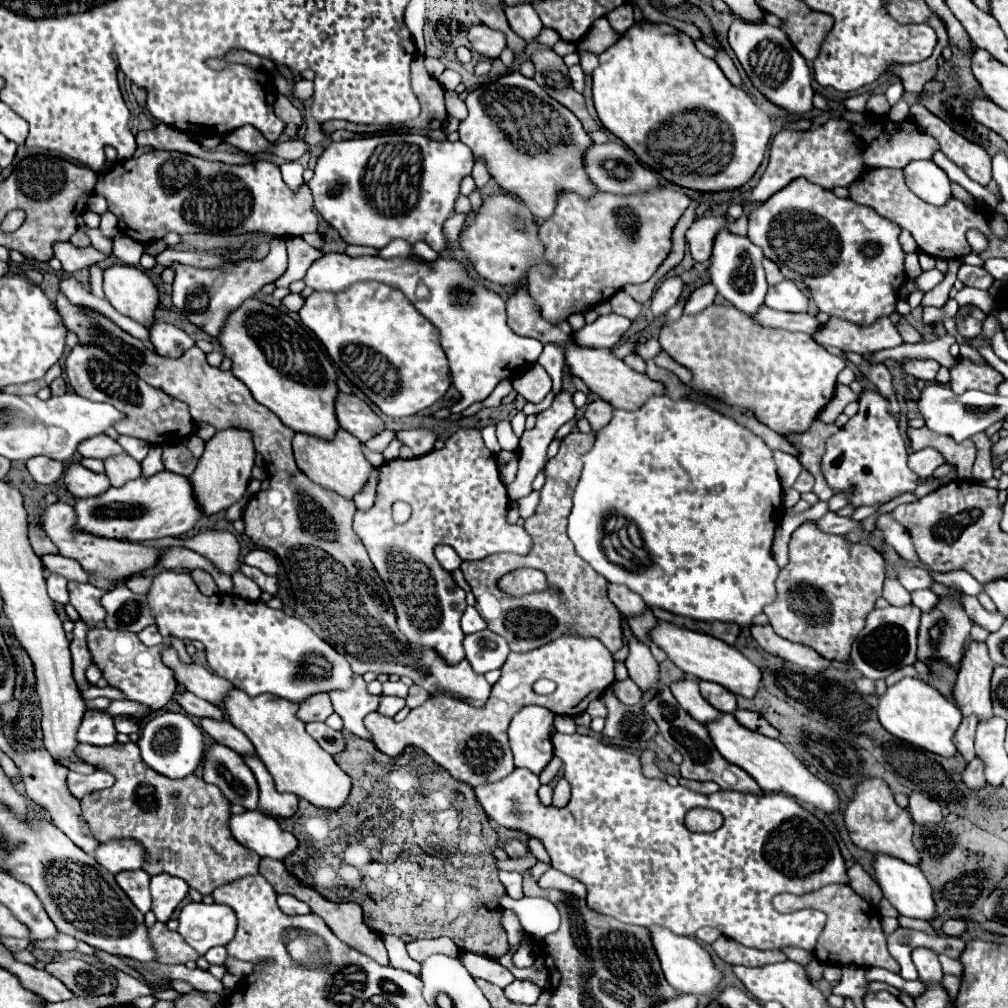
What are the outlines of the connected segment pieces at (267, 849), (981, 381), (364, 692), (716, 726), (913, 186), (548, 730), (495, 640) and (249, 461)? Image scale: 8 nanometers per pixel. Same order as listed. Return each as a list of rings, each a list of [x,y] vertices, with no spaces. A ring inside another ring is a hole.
[[[260,811],[230,815],[228,827],[232,837],[240,845],[256,851],[260,857],[272,857],[282,861],[298,847],[298,841],[292,833],[280,829],[280,825],[272,817]]]
[[[958,357],[954,367],[950,369],[950,389],[954,393],[964,393],[968,390],[996,393],[996,387],[1002,381],[1004,377],[994,367],[974,363],[964,357]]]
[[[354,675],[352,677],[352,685],[348,689],[334,689],[328,695],[332,699],[334,711],[344,721],[344,729],[348,729],[354,735],[370,741],[370,733],[364,729],[362,721],[364,721],[364,717],[368,713],[378,709],[380,697],[368,693],[366,681],[360,675]]]
[[[724,713],[716,721],[708,721],[706,729],[708,729],[708,735],[710,735],[714,747],[720,751],[720,755],[724,755],[724,759],[728,759],[728,763],[744,769],[760,785],[760,789],[764,793],[792,795],[798,803],[804,803],[804,801],[812,803],[814,807],[822,809],[824,813],[832,813],[838,809],[836,791],[830,785],[826,785],[824,781],[820,781],[818,777],[814,777],[802,765],[802,761],[798,761],[794,757],[794,753],[788,751],[778,739],[770,739],[770,737],[764,737],[756,731],[742,727],[734,719],[732,713]]]
[[[912,161],[904,169],[906,185],[930,205],[946,205],[952,197],[948,175],[934,161]]]
[[[540,705],[522,707],[510,721],[508,737],[514,753],[514,765],[540,775],[552,761],[554,713]]]
[[[484,629],[480,633],[466,635],[464,639],[466,659],[476,673],[488,673],[492,669],[502,669],[510,655],[510,647],[504,637]]]
[[[224,429],[218,431],[204,449],[204,455],[200,457],[196,471],[188,477],[192,485],[192,493],[196,499],[196,505],[204,515],[214,515],[220,511],[226,511],[230,505],[240,501],[244,495],[250,479],[252,479],[252,467],[254,467],[254,445],[246,431],[242,429]]]

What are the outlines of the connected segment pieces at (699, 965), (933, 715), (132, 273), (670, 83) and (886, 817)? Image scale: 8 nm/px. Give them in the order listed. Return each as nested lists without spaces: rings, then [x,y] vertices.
[[[650,925],[646,927],[650,933],[650,941],[656,949],[656,955],[660,959],[662,971],[666,981],[678,991],[678,993],[692,993],[692,995],[700,995],[700,993],[710,993],[718,987],[722,975],[720,971],[714,967],[710,955],[700,947],[700,943],[692,937],[682,937],[672,933],[670,929],[658,927],[658,925]]]
[[[904,677],[896,685],[888,687],[878,701],[878,719],[888,733],[896,735],[902,741],[920,745],[922,749],[928,749],[942,757],[956,755],[956,745],[952,737],[962,721],[962,713],[940,691],[936,691],[920,679]]]
[[[110,265],[104,269],[104,293],[110,305],[144,327],[152,327],[159,293],[150,277],[132,265]]]
[[[654,23],[632,25],[624,33],[624,37],[620,41],[616,41],[610,49],[600,53],[598,55],[598,67],[592,73],[592,97],[594,97],[594,107],[596,107],[596,113],[598,113],[598,119],[602,121],[602,125],[612,135],[622,139],[646,167],[650,167],[652,171],[660,173],[666,181],[670,181],[674,185],[680,185],[680,187],[686,187],[686,189],[694,189],[694,191],[700,191],[700,193],[734,191],[734,189],[740,189],[742,185],[746,185],[754,177],[754,173],[758,171],[758,167],[760,167],[760,163],[764,159],[766,147],[770,143],[770,137],[772,137],[770,117],[752,103],[752,99],[746,95],[746,91],[742,87],[734,87],[726,79],[726,75],[722,73],[722,69],[716,65],[714,59],[708,59],[702,53],[698,53],[698,49],[694,47],[694,43],[692,43],[692,39],[688,35],[678,33],[678,31],[670,31],[668,25],[660,25],[660,27],[654,25]]]
[[[866,777],[854,787],[854,795],[844,809],[844,823],[850,833],[850,839],[856,847],[870,851],[870,853],[886,853],[908,861],[910,865],[918,865],[920,857],[916,847],[912,845],[912,819],[910,815],[896,805],[894,793],[890,791],[888,783],[880,777]]]

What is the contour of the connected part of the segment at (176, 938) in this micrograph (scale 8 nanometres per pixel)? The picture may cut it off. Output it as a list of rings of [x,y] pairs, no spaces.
[[[154,923],[154,927],[148,931],[148,937],[152,941],[158,963],[180,965],[198,959],[198,953],[180,937],[180,933],[168,931],[164,923]]]

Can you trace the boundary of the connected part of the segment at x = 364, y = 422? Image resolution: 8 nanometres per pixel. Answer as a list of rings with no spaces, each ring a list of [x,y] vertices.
[[[340,391],[334,409],[340,427],[352,433],[354,437],[358,437],[362,443],[366,443],[384,429],[382,419],[356,395],[348,395]]]

